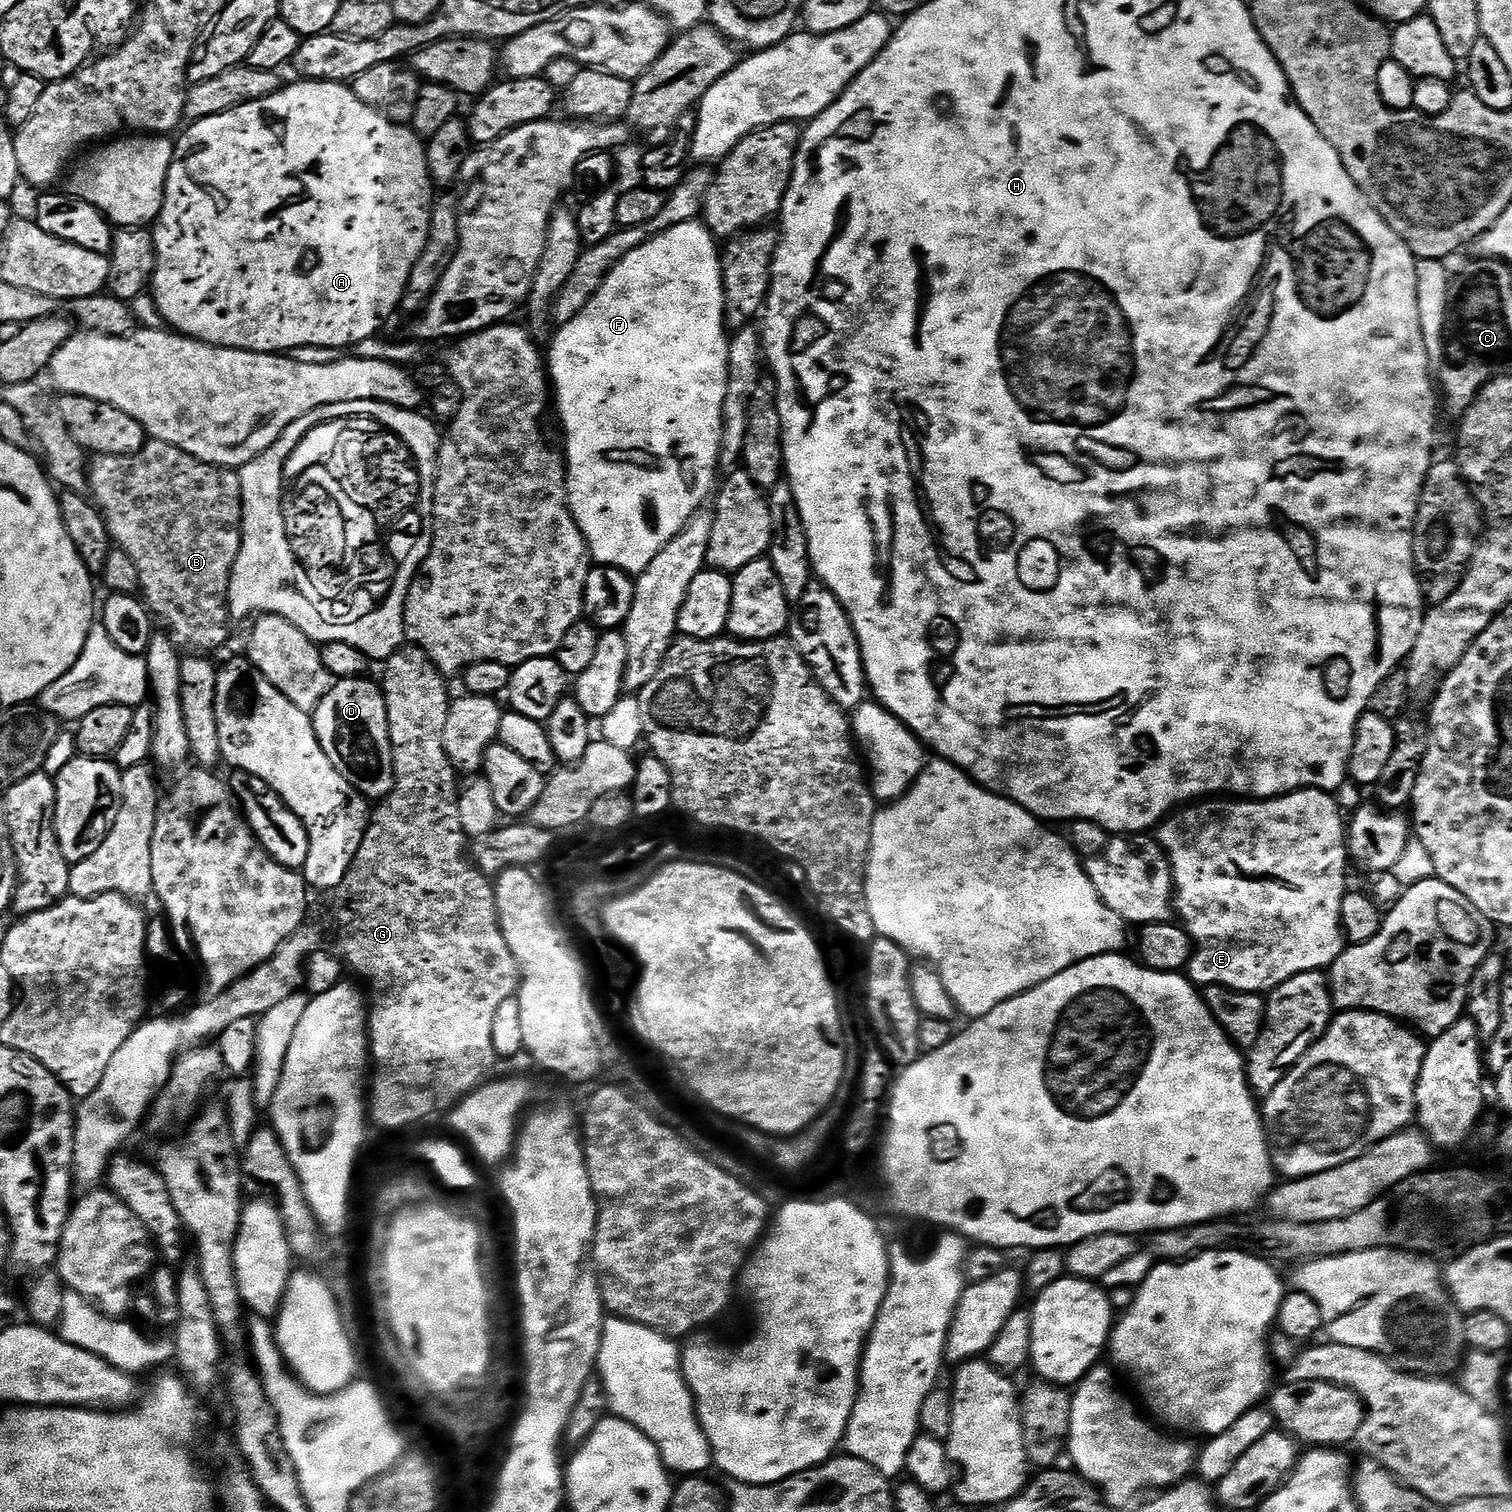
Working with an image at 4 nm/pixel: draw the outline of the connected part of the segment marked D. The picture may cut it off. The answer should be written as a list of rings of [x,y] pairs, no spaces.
[[[364,676],[337,679],[324,695],[324,701],[311,713],[316,732],[326,758],[343,776],[351,778],[361,796],[376,802],[392,792],[396,783],[396,763],[392,757],[392,739],[388,729],[388,707],[379,683]]]

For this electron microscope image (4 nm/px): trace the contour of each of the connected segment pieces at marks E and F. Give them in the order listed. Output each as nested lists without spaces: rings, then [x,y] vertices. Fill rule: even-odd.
[[[1302,788],[1298,792],[1288,792],[1285,796],[1277,796],[1270,800],[1204,798],[1165,816],[1155,829],[1154,836],[1164,847],[1168,854],[1168,861],[1172,864],[1172,877],[1176,882],[1174,908],[1178,916],[1181,916],[1179,919],[1183,927],[1192,937],[1194,951],[1188,962],[1186,975],[1193,984],[1197,986],[1221,984],[1239,992],[1267,994],[1273,992],[1278,986],[1282,986],[1282,982],[1294,978],[1294,974],[1331,969],[1332,963],[1343,954],[1346,947],[1343,900],[1350,891],[1350,885],[1348,885],[1350,853],[1346,835],[1346,816],[1337,804],[1333,793],[1324,792],[1321,788]]]
[[[699,219],[673,224],[657,231],[653,240],[637,243],[608,271],[608,277],[599,290],[586,302],[576,317],[559,325],[552,340],[552,349],[546,352],[546,368],[554,389],[554,408],[560,411],[560,424],[564,427],[562,451],[566,457],[568,474],[568,509],[574,522],[582,530],[588,543],[591,559],[597,565],[614,566],[635,578],[650,566],[650,562],[679,534],[689,518],[705,507],[708,495],[713,495],[718,484],[716,472],[720,468],[720,447],[724,429],[722,402],[726,402],[728,377],[729,333],[724,323],[724,283],[720,265],[721,249],[717,237]]]

